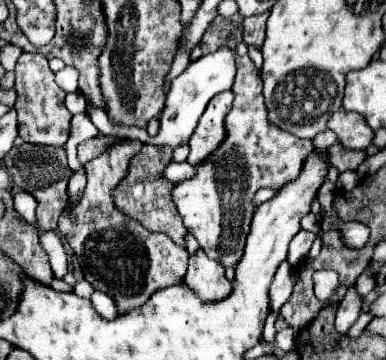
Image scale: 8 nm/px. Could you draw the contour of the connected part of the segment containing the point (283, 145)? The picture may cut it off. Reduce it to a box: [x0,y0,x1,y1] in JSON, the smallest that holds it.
[173,54,313,268]

